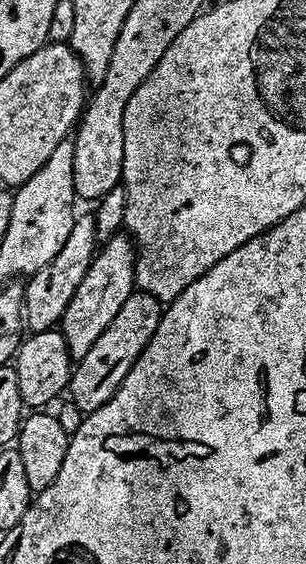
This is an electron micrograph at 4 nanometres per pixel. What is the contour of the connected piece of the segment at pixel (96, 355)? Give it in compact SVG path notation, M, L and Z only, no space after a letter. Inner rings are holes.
M135 289L112 322L97 337L88 354L71 369L68 398L76 404L76 408L82 410L83 415L92 413L96 408L108 404L108 400L112 400L124 376L128 376L132 364L136 364L140 352L144 352L148 340L152 340L162 319L163 309L163 303L156 296Z

